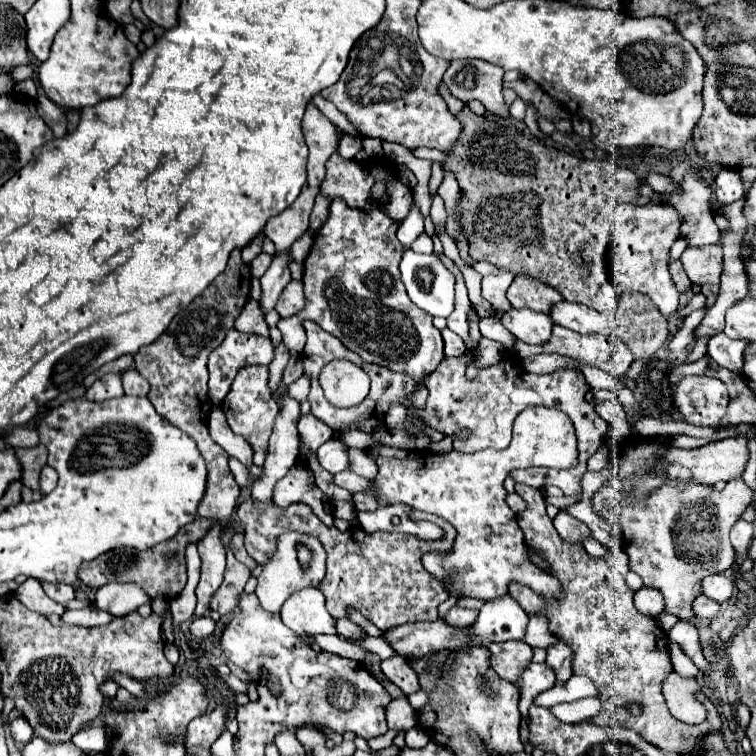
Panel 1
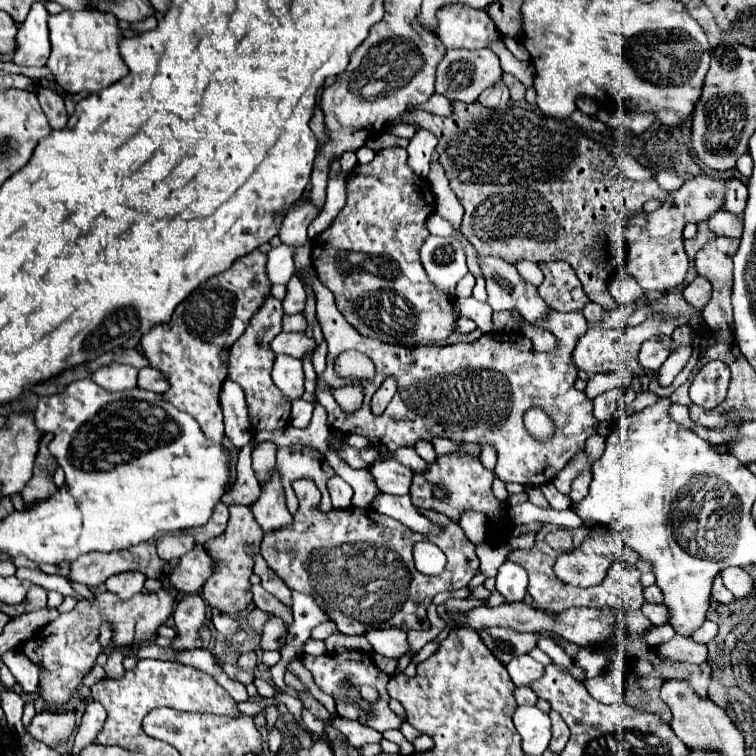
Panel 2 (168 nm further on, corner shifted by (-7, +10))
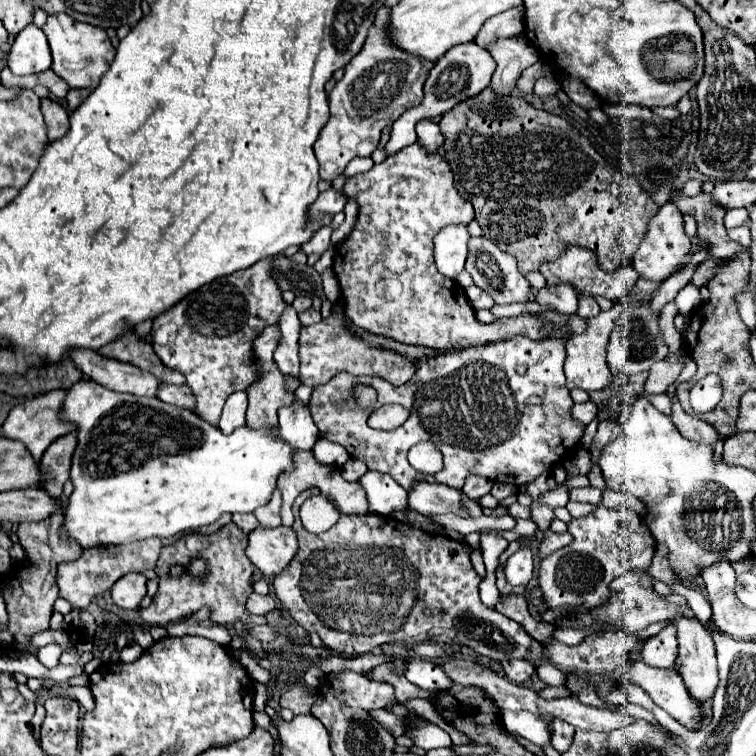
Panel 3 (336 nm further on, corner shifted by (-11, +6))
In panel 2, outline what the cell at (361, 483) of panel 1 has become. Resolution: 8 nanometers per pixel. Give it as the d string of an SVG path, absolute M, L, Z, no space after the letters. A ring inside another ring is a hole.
M393 458L377 460L375 464L371 464L369 472L371 472L375 486L383 494L393 494L393 496L409 494L413 472L409 468L405 468L403 464L399 464L397 460L393 460Z

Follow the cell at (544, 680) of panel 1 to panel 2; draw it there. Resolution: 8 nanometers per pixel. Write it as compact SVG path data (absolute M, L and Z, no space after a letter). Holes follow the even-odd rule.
M517 656L515 660L511 660L507 664L507 670L509 670L509 676L513 680L515 686L529 686L531 682L539 680L545 672L543 664L539 664L537 660L533 660L531 656Z

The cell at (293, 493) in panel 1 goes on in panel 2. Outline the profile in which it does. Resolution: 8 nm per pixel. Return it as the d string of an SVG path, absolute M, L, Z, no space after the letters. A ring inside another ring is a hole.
M281 446L277 450L277 468L281 470L281 476L283 476L287 509L292 515L297 512L299 502L291 484L299 478L313 480L319 486L323 494L319 506L323 512L333 510L329 490L327 490L327 480L335 476L335 472L319 450L309 448L309 446Z

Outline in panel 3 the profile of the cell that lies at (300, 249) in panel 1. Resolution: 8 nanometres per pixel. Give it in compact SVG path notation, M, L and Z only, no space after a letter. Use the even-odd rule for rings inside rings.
M387 6L379 8L361 52L351 58L345 66L345 76L329 94L331 118L315 142L319 174L327 182L333 182L353 158L371 156L379 144L381 130L387 124L393 124L407 108L413 108L423 98L423 84L433 64L423 64L423 60L415 60L415 56L403 56L399 48L391 48L391 44L383 40L383 24L387 24L387 14Z

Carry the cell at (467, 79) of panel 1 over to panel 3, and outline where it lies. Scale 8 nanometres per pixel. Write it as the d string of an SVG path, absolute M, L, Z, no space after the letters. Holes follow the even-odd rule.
M469 42L469 44L457 44L455 48L451 48L449 52L445 52L437 62L435 66L431 68L429 72L429 78L423 86L423 100L419 106L407 110L395 124L393 124L393 130L391 130L391 138L389 142L385 144L385 154L387 156L393 156L397 154L401 148L409 146L409 144L415 144L415 124L423 118L431 118L431 116L441 116L445 112L449 112L455 104L479 94L483 88L489 86L491 82L491 76L493 76L493 70L495 70L495 60L491 60L491 54L477 46L475 42Z

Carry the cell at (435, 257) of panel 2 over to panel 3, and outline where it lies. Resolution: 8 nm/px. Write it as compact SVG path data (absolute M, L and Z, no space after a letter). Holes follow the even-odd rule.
M467 224L447 226L439 230L433 238L433 254L435 254L435 266L443 276L455 278L465 264L467 258Z

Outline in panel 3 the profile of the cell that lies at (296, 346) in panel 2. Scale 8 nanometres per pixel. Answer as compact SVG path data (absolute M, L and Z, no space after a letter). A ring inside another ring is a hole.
M341 300L333 302L331 316L327 320L321 320L309 328L301 328L299 358L301 358L301 382L311 388L323 382L329 382L339 372L349 372L355 376L361 376L361 374L379 376L393 386L401 386L409 382L415 374L415 360L411 358L407 360L407 356L399 356L393 350L373 346L363 338L355 336L347 324L347 316Z

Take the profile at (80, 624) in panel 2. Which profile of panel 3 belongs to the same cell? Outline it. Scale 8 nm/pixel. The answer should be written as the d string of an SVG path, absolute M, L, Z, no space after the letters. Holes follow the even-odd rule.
M235 522L225 524L215 534L193 534L193 546L189 546L187 536L177 540L171 546L165 546L155 572L161 574L159 592L155 594L149 608L139 608L139 616L151 624L169 624L179 618L191 616L203 606L209 608L209 618L215 624L231 624L245 612L245 600L251 594L253 582L261 580L261 572L247 560L245 548L249 544L249 538L245 532L237 528ZM195 558L203 558L207 562L207 570L203 576L191 576L189 572L183 572L181 576L169 576L169 570L173 566L183 566L187 570L187 564Z

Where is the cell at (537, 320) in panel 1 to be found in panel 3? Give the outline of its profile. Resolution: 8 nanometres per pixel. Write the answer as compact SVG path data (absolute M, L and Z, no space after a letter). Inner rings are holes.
M485 236L469 238L469 254L465 260L465 270L471 274L473 284L485 290L495 304L513 304L513 302L527 302L527 278L519 274L515 258L503 250L499 250L491 240Z

